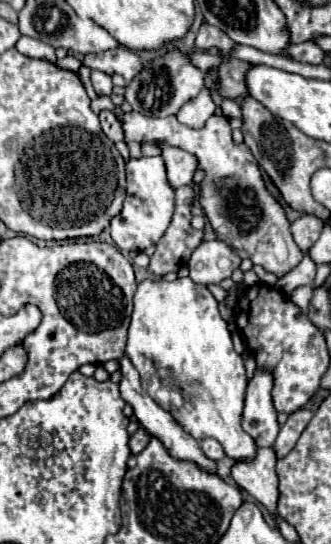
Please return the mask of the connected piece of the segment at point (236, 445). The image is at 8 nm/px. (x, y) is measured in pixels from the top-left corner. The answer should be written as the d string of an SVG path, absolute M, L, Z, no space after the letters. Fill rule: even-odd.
M189 276L177 278L173 282L167 280L145 280L137 286L135 292L135 308L127 336L127 356L141 376L141 386L145 392L167 410L177 424L191 434L195 440L215 438L225 454L233 460L253 460L257 446L253 438L241 428L241 412L245 400L245 366L237 350L233 348L231 334L227 330L227 322L221 318L217 300L203 286L195 284Z

